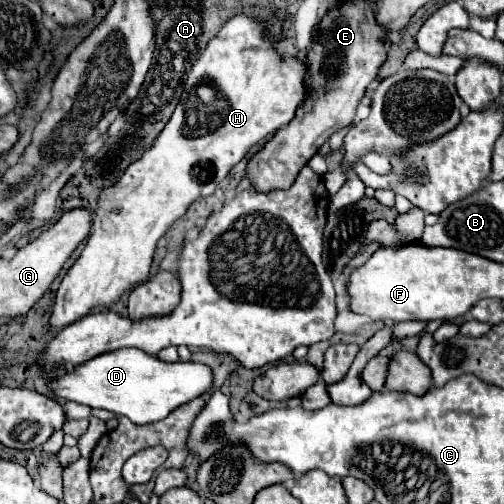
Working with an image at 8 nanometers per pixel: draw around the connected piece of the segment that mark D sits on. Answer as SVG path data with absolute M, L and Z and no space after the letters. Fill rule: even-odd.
M118 349L98 355L72 371L48 381L56 397L88 405L92 409L106 409L114 415L124 415L130 421L144 425L164 419L170 411L194 397L206 393L212 385L212 371L202 363L164 363L140 349Z

